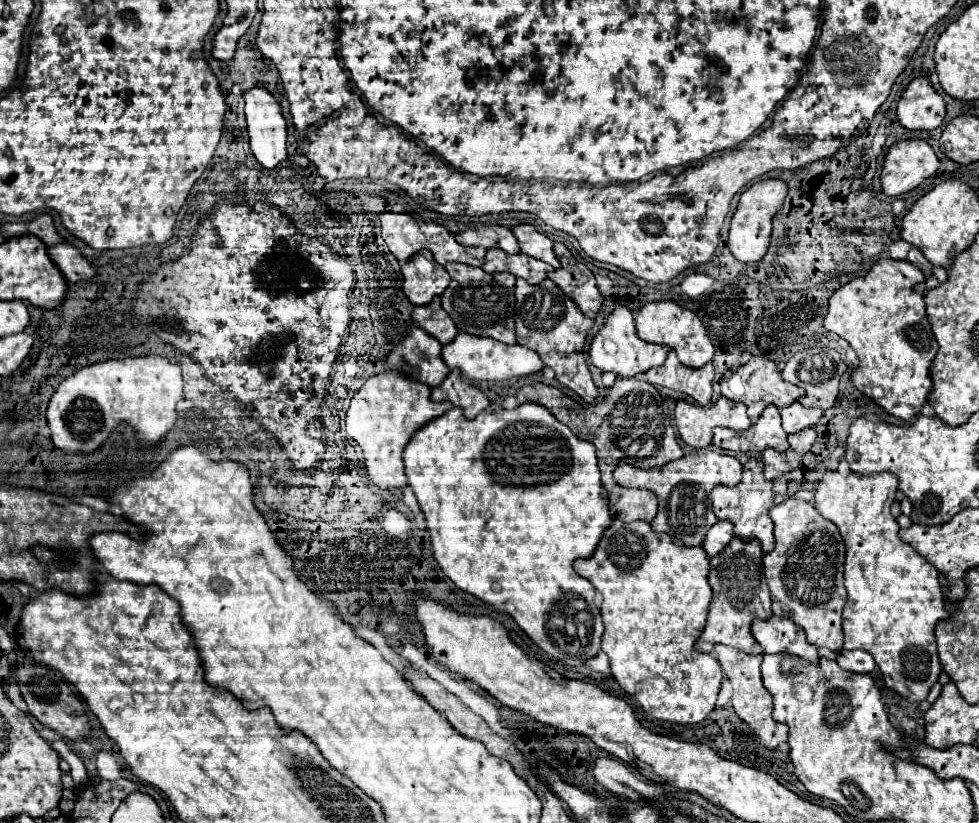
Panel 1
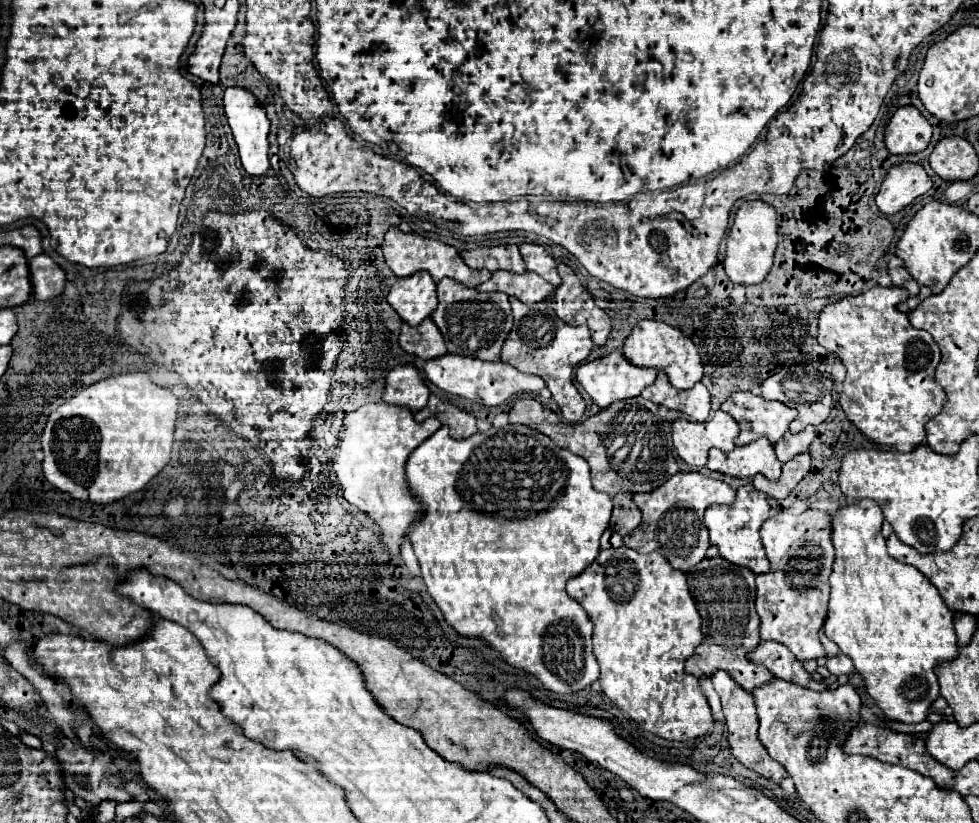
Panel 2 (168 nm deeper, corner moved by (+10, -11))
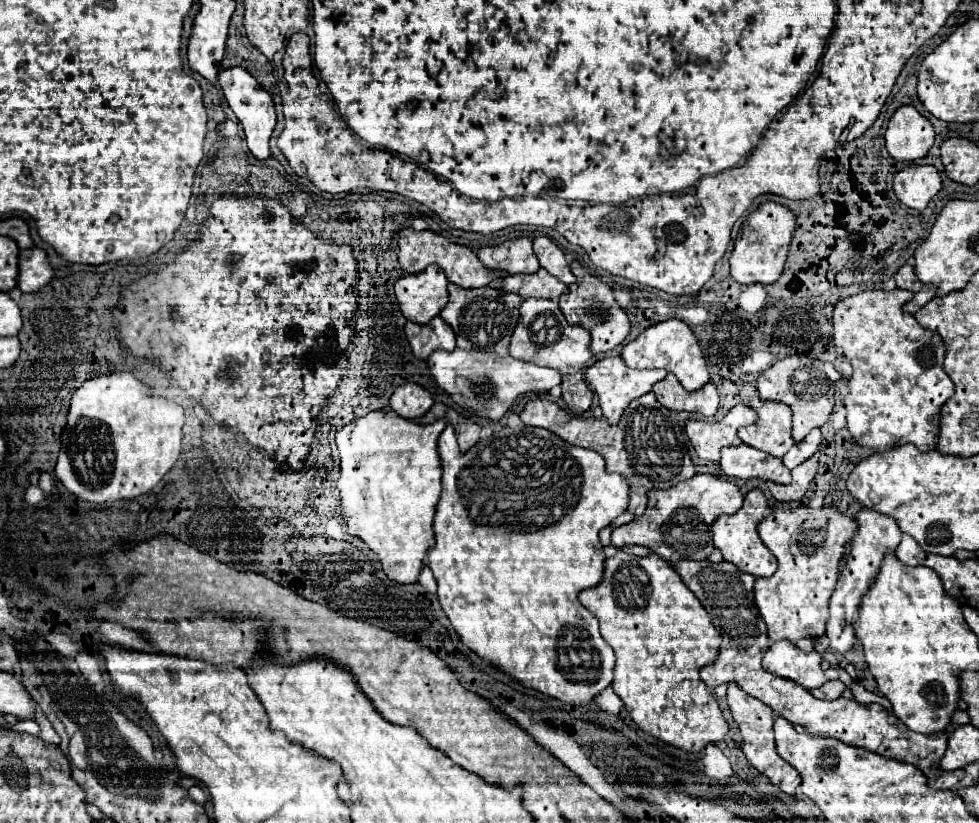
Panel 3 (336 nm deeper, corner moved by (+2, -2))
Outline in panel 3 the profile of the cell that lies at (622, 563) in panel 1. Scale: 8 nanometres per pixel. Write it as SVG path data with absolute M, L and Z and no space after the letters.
M622 549L604 561L604 575L596 587L584 589L578 595L582 605L590 609L600 621L600 633L604 641L614 649L614 693L624 701L630 717L650 735L662 739L674 747L686 751L702 751L708 743L722 741L728 733L728 723L718 707L716 697L700 681L700 667L714 661L722 635L716 631L710 615L696 595L686 587L682 577L660 555L650 553L646 557L630 555Z

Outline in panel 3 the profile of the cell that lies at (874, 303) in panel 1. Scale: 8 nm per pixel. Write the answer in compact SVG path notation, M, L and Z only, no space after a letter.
M862 291L858 295L846 297L836 303L832 313L834 325L834 345L842 347L842 353L852 363L852 377L848 381L850 393L844 397L848 431L856 443L872 447L882 453L896 445L914 443L920 451L936 447L940 431L940 407L954 395L954 383L944 373L944 341L938 333L920 327L914 315L906 313L902 307L912 299L912 291Z

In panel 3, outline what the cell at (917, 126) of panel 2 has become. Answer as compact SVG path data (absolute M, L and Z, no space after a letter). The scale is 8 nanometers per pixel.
M912 105L900 107L886 129L886 149L898 161L916 161L934 145L934 125Z

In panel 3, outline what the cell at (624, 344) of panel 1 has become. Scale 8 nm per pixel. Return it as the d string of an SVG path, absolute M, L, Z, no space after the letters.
M604 357L590 365L586 369L586 381L588 385L598 393L598 403L604 411L604 417L614 425L618 423L622 411L628 407L628 403L652 389L656 381L662 381L666 377L664 369L650 369L650 371L640 371L640 369L630 369L622 357Z

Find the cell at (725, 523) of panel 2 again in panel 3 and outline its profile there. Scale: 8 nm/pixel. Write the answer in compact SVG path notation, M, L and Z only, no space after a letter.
M752 489L752 491L746 493L744 505L740 507L740 511L736 511L734 515L720 515L712 523L714 545L722 551L724 559L738 565L742 571L752 573L754 577L768 577L768 575L772 575L776 571L776 559L770 553L770 549L762 543L762 539L758 535L758 523L768 513L770 513L770 507L768 507L766 495L760 489Z

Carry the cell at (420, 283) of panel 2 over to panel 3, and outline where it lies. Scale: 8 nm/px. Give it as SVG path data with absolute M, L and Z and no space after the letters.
M430 265L420 273L404 275L396 281L394 291L400 311L408 321L430 323L448 303L448 279L438 265Z

